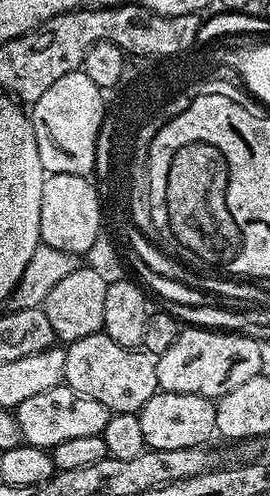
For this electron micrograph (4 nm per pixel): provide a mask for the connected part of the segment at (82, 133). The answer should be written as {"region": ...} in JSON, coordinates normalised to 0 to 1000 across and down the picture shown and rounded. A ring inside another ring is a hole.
{"region":[[[300,139],[215,155],[133,208],[115,210],[111,238],[141,284],[141,317],[178,353],[259,349],[337,355],[356,341],[356,286],[381,248],[378,177],[348,171]]]}

